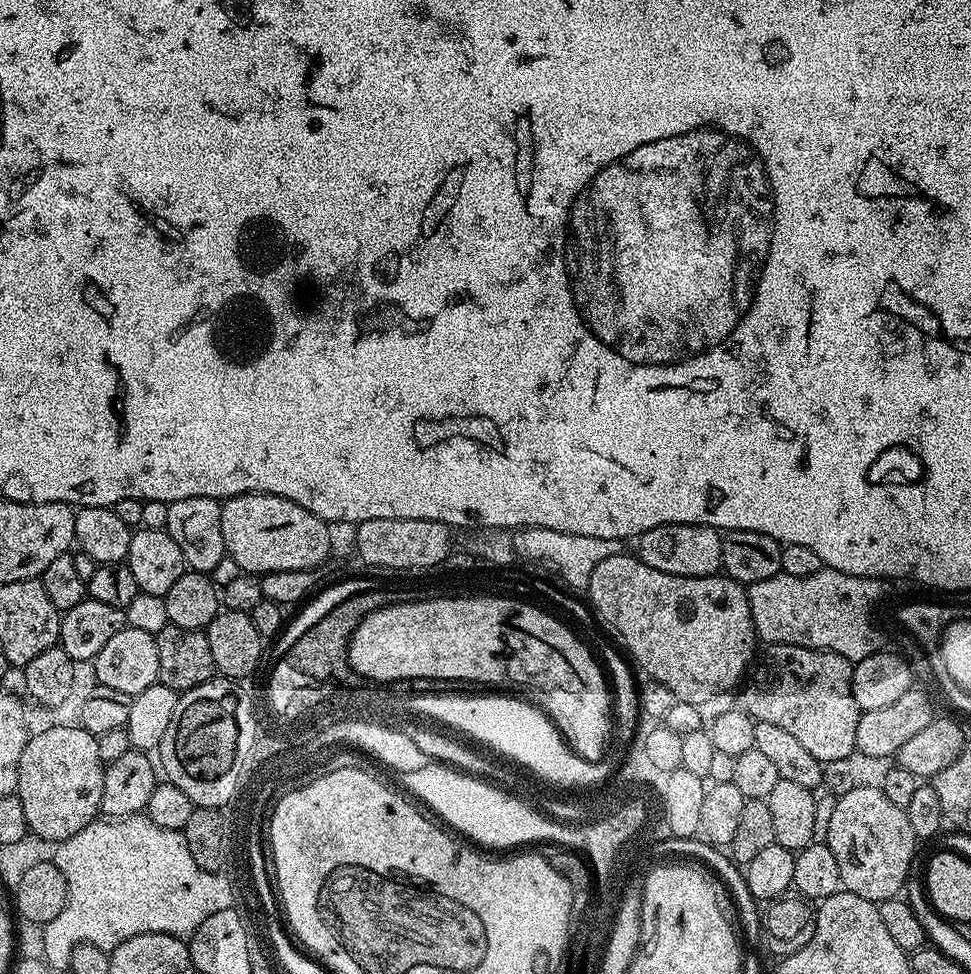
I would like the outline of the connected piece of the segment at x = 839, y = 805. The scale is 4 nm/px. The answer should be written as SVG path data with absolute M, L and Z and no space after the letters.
M879 786L855 788L838 797L826 843L838 861L843 891L873 902L897 899L905 891L918 841L910 830L907 811L890 802Z

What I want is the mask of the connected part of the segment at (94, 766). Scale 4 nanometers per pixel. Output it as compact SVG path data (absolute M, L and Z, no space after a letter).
M60 724L57 728L44 728L40 733L29 735L26 746L22 750L22 762L18 762L18 782L15 796L22 802L22 810L26 810L26 822L29 833L44 840L59 842L66 838L74 838L78 830L82 830L97 819L102 802L102 782L104 781L104 759L98 754L98 742L85 728L68 724Z

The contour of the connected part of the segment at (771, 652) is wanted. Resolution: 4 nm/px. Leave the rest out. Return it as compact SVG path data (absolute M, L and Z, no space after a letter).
M770 644L763 650L764 657L755 661L743 685L744 711L749 712L755 721L770 722L787 730L808 753L814 754L814 758L820 760L821 765L838 762L838 758L853 755L856 752L858 718L861 713L852 693L853 661L847 660L843 652L803 648L793 644Z

